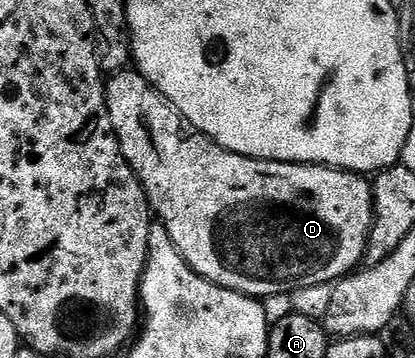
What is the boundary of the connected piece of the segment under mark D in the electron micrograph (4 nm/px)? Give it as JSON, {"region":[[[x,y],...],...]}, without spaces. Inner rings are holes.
{"region":[[[135,70],[111,73],[107,77],[104,93],[112,123],[112,133],[120,144],[126,162],[132,167],[136,177],[140,179],[140,185],[144,188],[155,219],[163,224],[164,229],[170,234],[174,246],[180,252],[181,258],[199,276],[223,288],[229,288],[247,296],[263,298],[283,292],[291,294],[302,286],[332,284],[361,267],[364,251],[368,249],[368,236],[372,232],[372,186],[361,173],[343,172],[340,168],[327,168],[325,164],[287,164],[281,160],[255,160],[249,156],[239,156],[228,152],[212,141],[209,136],[189,130],[184,117],[169,104],[168,99],[157,88],[153,88],[152,83],[141,72]]]}

